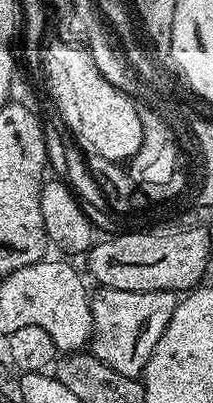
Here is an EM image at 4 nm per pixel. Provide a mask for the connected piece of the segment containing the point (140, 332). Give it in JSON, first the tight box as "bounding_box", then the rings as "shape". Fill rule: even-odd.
{"bounding_box":[89,288,176,378],"shape":[[[99,288],[90,295],[93,333],[89,343],[90,353],[104,362],[113,372],[121,372],[126,378],[139,378],[147,366],[161,332],[169,324],[175,311],[176,291],[154,290],[137,292],[136,290],[109,290]]]}

